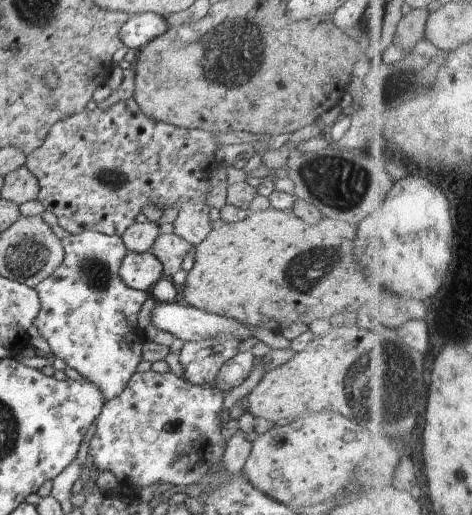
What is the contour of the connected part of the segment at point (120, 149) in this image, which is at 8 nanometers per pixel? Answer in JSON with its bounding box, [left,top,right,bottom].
[26,97,219,246]

